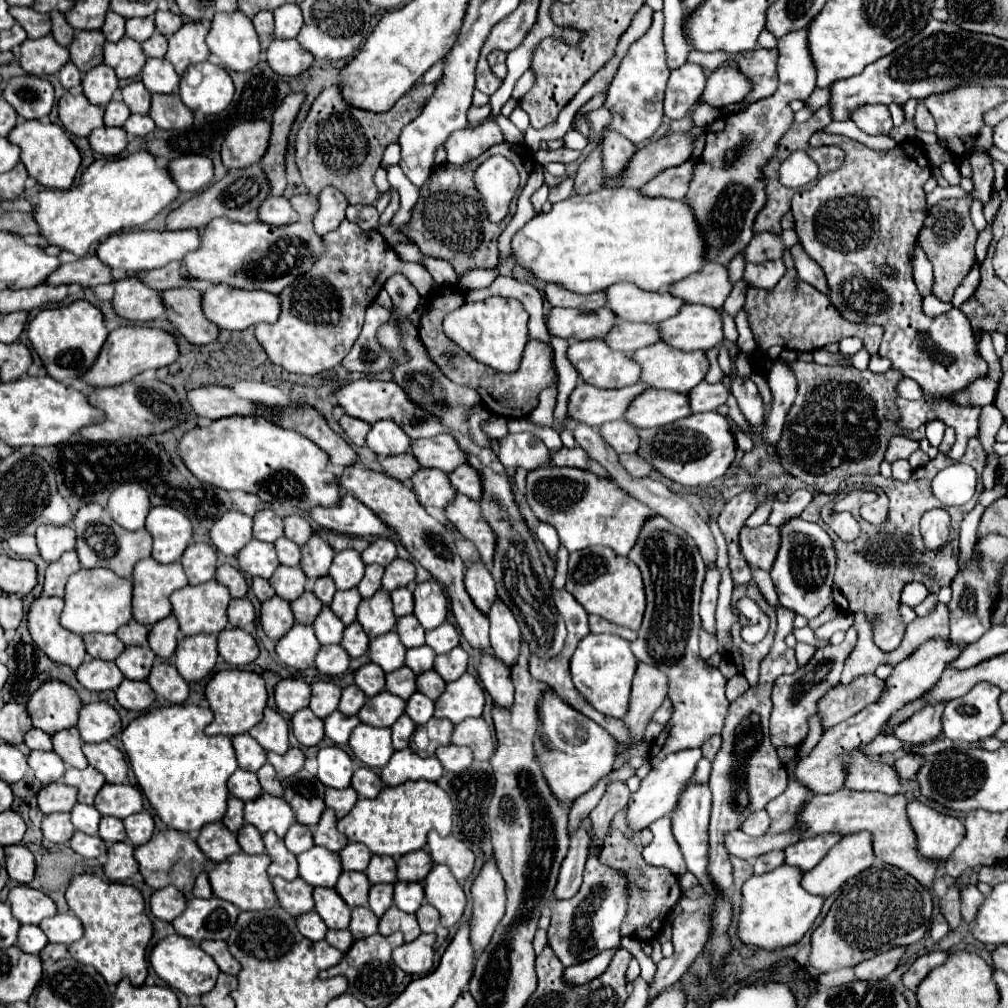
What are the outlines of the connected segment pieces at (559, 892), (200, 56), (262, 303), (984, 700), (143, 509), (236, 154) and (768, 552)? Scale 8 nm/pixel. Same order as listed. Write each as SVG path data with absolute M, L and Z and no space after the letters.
M584 819L580 829L570 839L570 849L568 849L568 855L562 863L558 883L556 883L556 889L554 889L554 899L570 899L580 889L584 863L586 863L588 829L590 829L590 819Z
M188 21L178 29L178 33L168 39L166 59L174 65L178 75L182 75L188 65L202 63L208 59L210 51L204 43L206 33L208 31L200 21Z
M210 285L202 293L202 311L208 321L218 325L218 329L246 329L250 325L258 323L274 323L280 313L278 297L272 293L262 291L242 291L242 289L230 289L228 285Z
M986 683L974 685L974 689L970 689L964 697L958 697L946 705L942 713L942 733L952 741L964 741L964 743L974 743L974 741L992 737L994 731L1002 725L998 697L1000 697L998 687L986 685Z
M138 483L120 485L108 499L108 511L120 527L128 531L142 529L150 511L146 489Z
M266 121L240 123L226 135L220 157L226 169L240 169L254 165L266 153L266 145L270 139L270 125Z
M764 523L754 529L746 525L740 529L740 553L748 561L748 565L770 571L776 549L778 549L778 527Z

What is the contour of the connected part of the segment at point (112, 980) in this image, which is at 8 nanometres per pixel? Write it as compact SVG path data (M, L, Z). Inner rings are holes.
M76 875L66 889L70 909L84 925L84 937L68 947L68 953L86 965L94 965L108 985L116 985L128 977L132 985L142 985L146 979L146 947L154 935L150 917L144 911L142 893L124 883L104 881L96 875Z

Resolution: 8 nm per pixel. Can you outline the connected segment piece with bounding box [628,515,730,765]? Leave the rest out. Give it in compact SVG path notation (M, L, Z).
M652 515L644 521L638 541L628 553L628 559L638 565L646 589L644 621L636 641L632 641L630 647L638 661L650 663L666 673L668 697L674 705L674 715L666 725L668 737L650 749L650 763L658 765L666 755L690 747L700 747L710 735L720 733L730 703L724 695L726 677L719 669L708 667L698 655L698 603L706 565L698 547L694 545L694 539L664 517Z

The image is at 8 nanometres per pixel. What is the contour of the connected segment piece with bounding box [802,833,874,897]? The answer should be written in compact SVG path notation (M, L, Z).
M870 833L844 837L814 869L802 875L802 887L812 895L830 897L844 881L856 877L872 863L874 851L870 849Z

